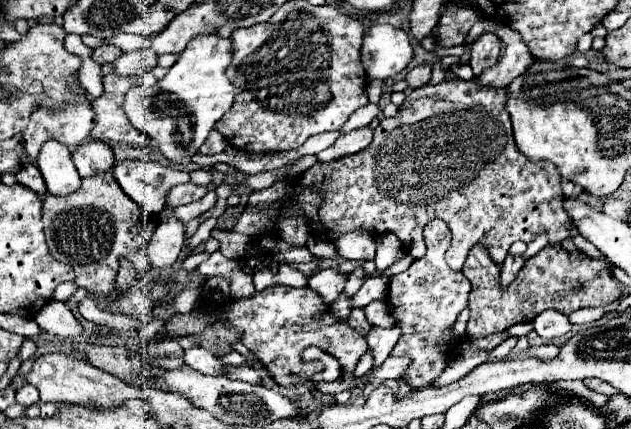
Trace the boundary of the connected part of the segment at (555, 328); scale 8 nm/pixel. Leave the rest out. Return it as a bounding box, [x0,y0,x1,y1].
[531,309,571,339]

